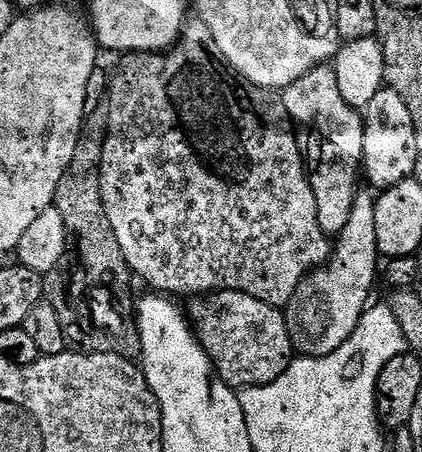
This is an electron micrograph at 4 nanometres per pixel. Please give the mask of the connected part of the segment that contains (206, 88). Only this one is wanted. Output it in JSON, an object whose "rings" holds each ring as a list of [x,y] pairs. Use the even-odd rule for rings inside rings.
{"rings":[[[198,17],[188,18],[184,22],[175,46],[166,53],[136,51],[124,59],[127,60],[120,65],[119,72],[116,75],[114,73],[109,83],[109,121],[101,161],[101,197],[105,205],[105,217],[109,217],[113,233],[117,233],[117,245],[121,245],[121,253],[125,253],[132,276],[139,278],[140,275],[151,286],[148,288],[152,292],[166,293],[171,297],[202,297],[217,291],[240,291],[249,297],[257,297],[257,301],[262,303],[286,308],[300,281],[331,258],[333,243],[317,221],[317,201],[313,197],[311,182],[307,180],[305,156],[299,145],[296,128],[282,102],[276,96],[274,99],[270,90],[243,79],[223,60],[213,41],[213,33],[209,33],[209,25],[202,23]]]}

